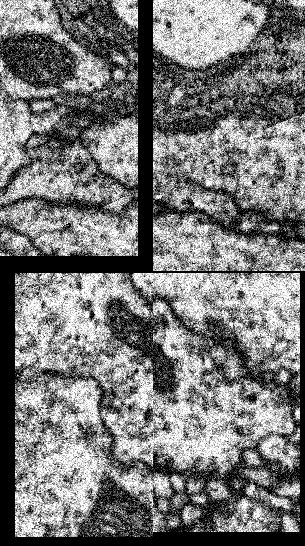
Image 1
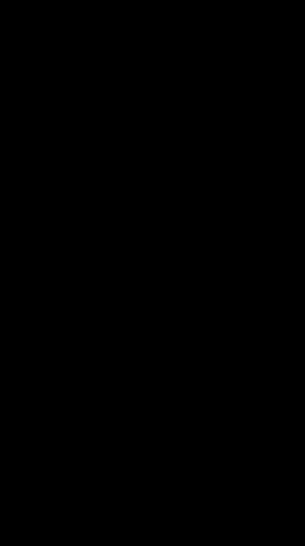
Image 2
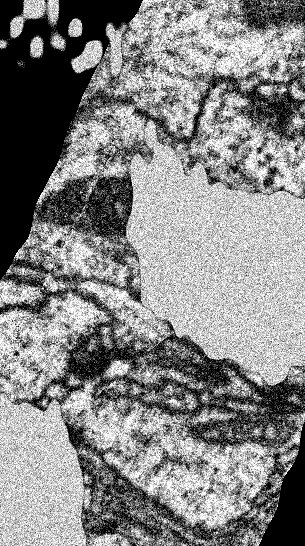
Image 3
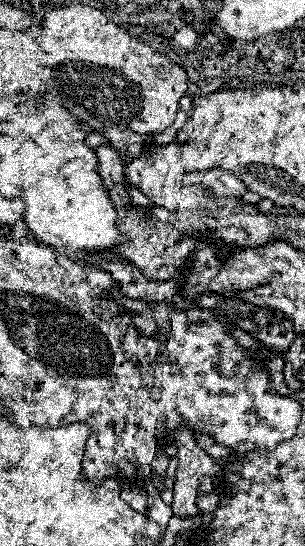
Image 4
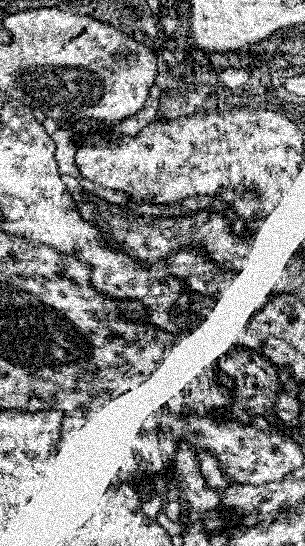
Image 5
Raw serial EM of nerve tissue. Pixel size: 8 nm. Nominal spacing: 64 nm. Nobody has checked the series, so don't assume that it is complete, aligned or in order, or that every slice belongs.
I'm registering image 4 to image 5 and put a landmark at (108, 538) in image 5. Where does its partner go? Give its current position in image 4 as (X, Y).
(82, 524)

